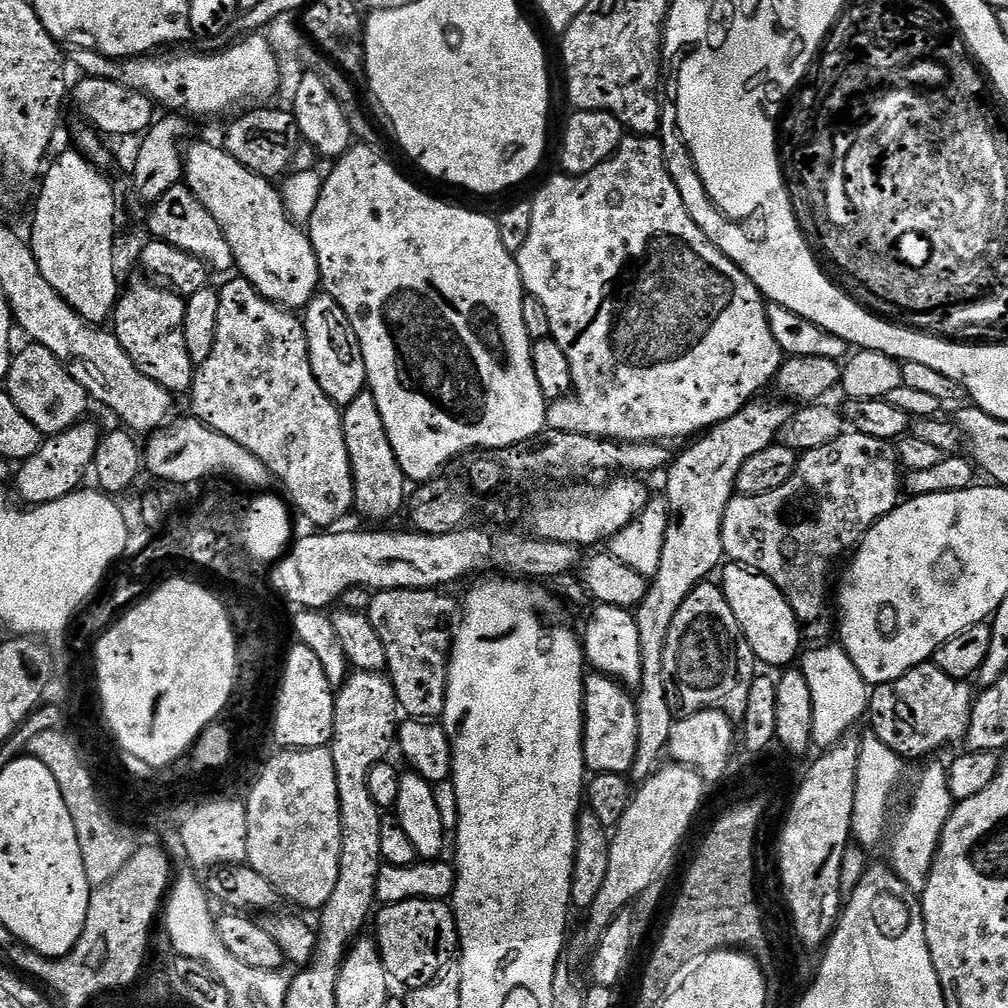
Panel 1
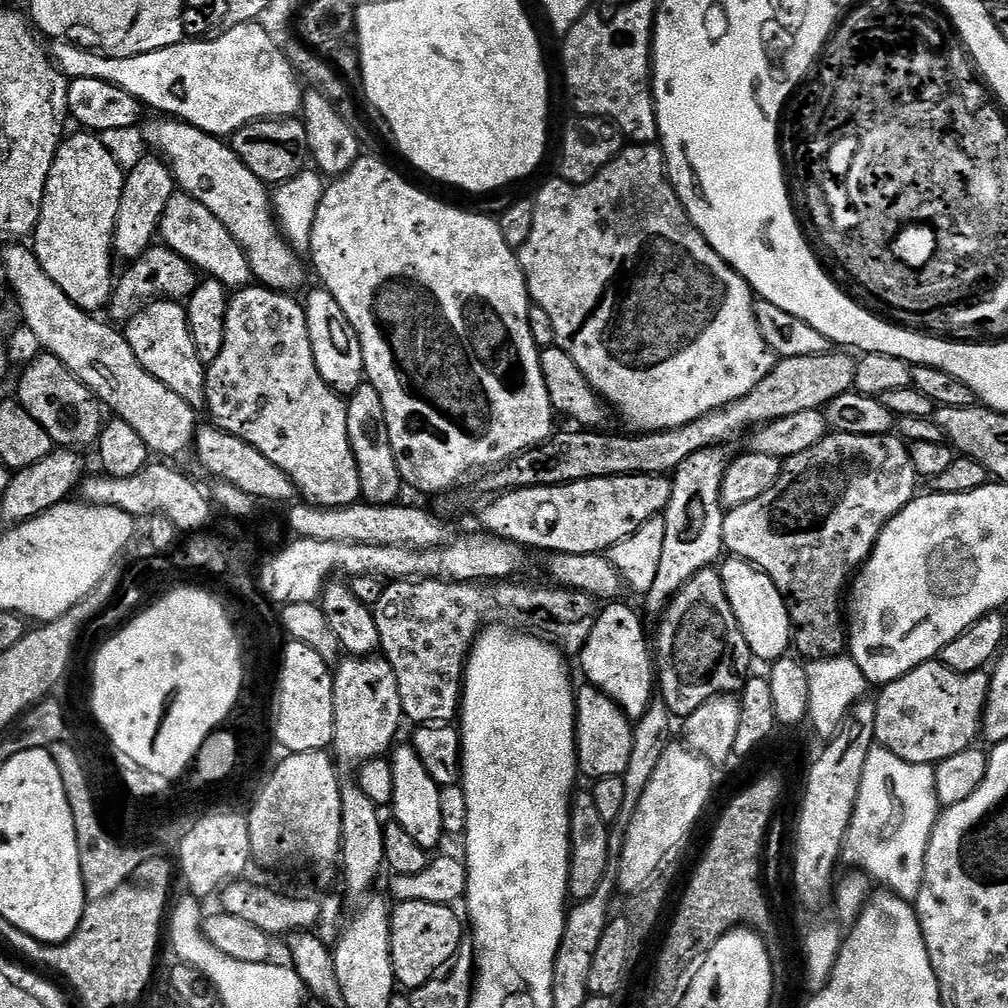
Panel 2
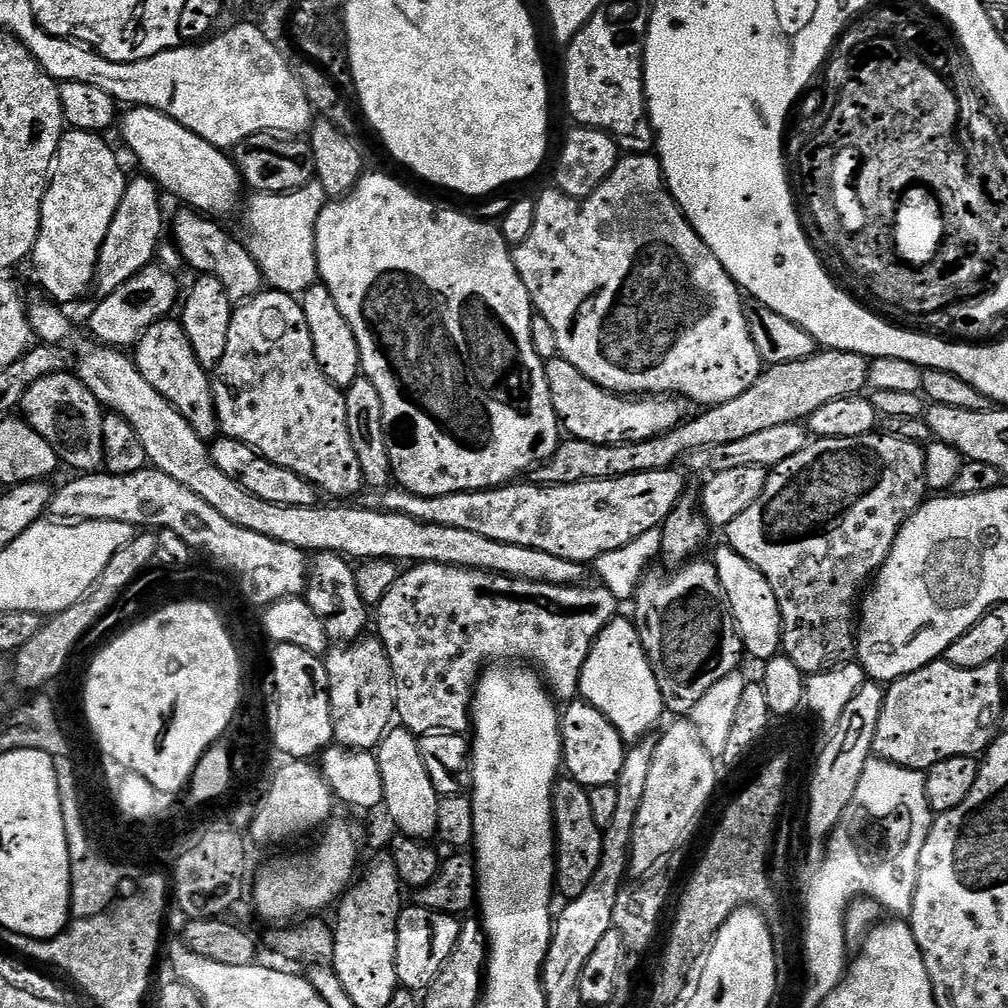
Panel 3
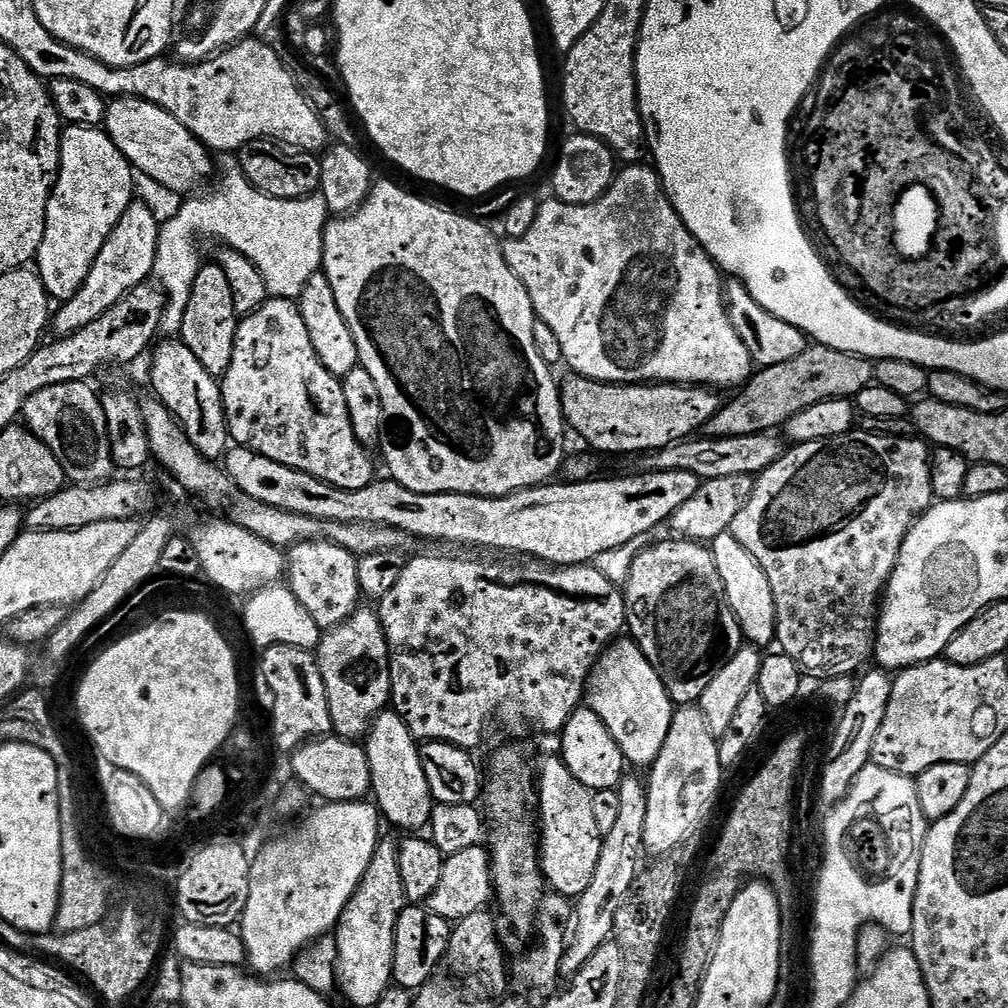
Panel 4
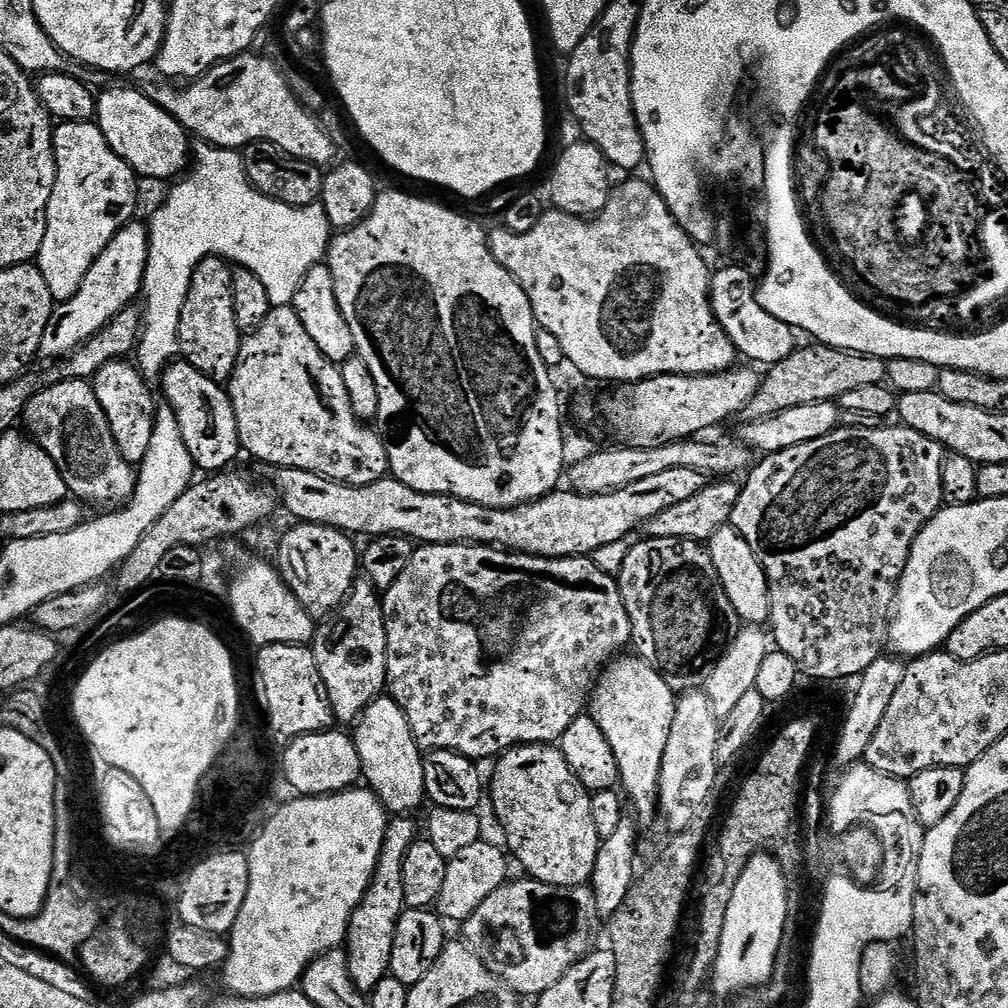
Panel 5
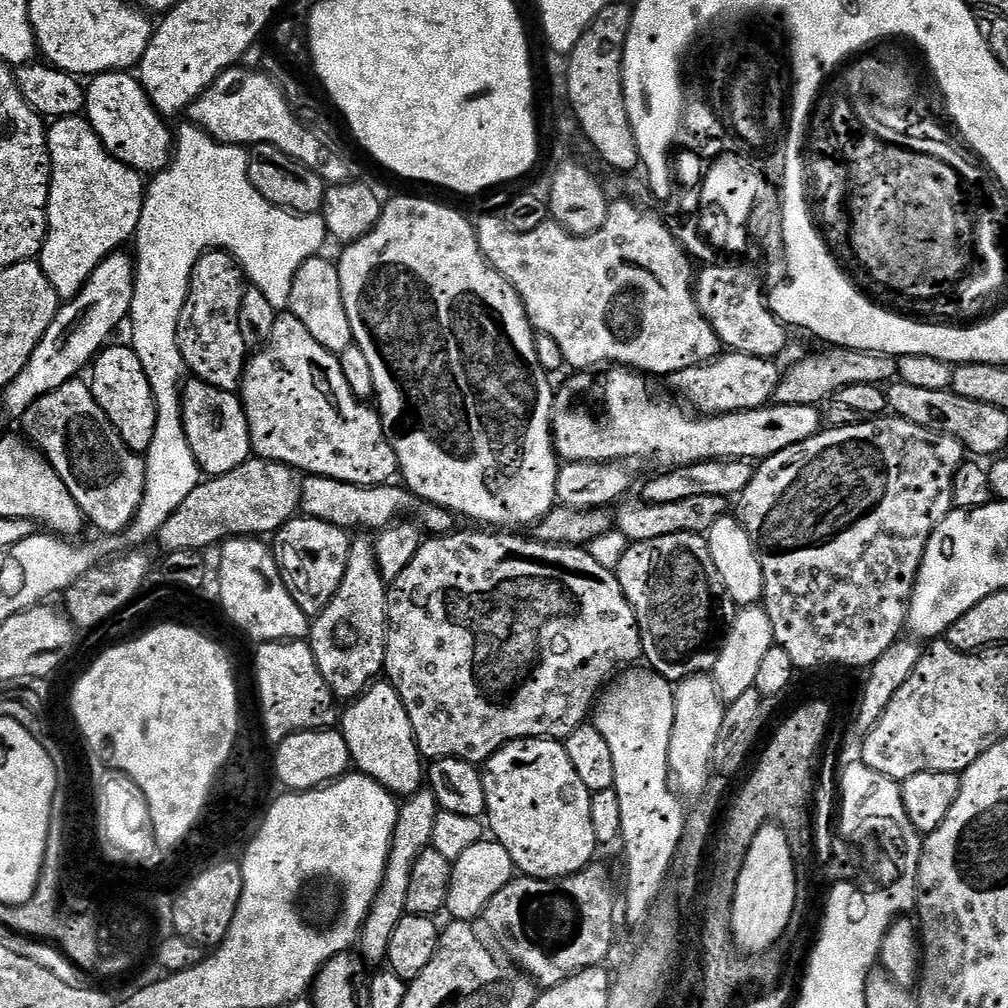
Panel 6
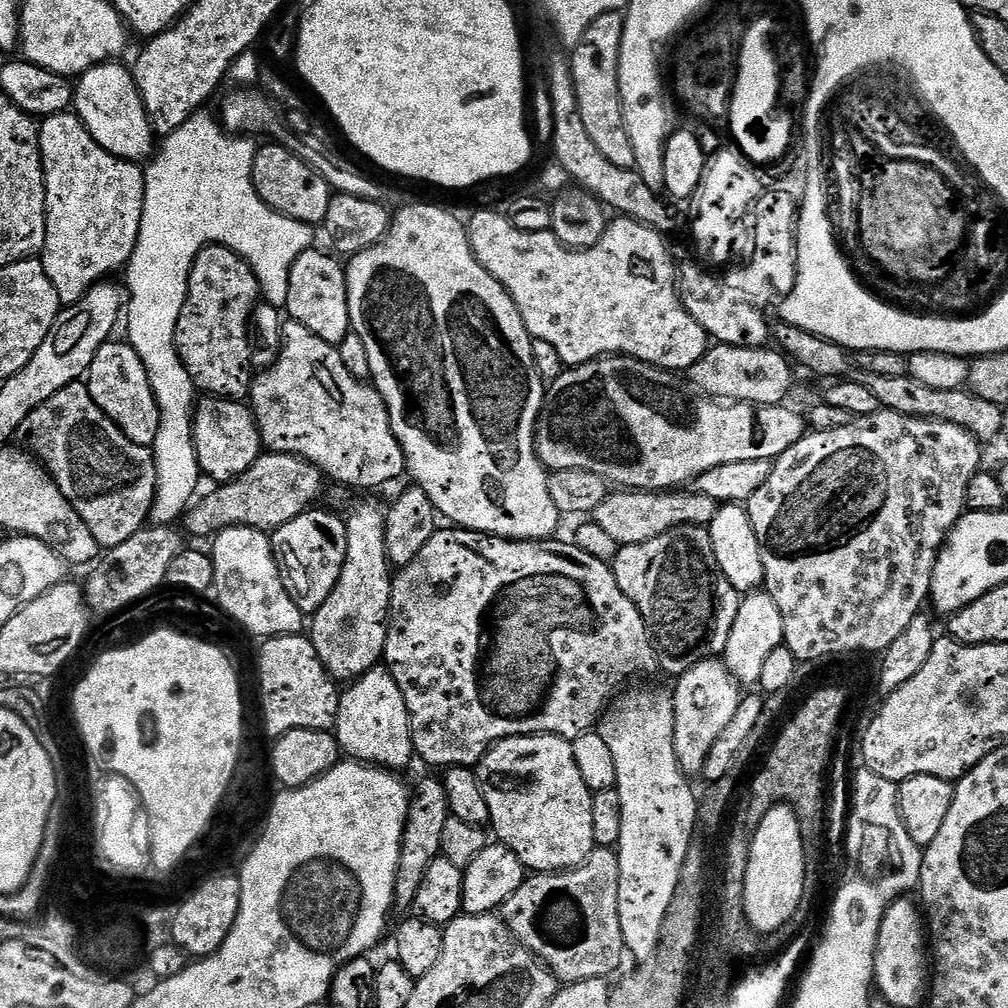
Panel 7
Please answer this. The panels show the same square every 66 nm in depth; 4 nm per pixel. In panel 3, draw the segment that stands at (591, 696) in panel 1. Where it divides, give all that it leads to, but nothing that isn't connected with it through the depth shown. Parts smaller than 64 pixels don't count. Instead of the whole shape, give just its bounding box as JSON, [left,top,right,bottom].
[560,699,628,789]

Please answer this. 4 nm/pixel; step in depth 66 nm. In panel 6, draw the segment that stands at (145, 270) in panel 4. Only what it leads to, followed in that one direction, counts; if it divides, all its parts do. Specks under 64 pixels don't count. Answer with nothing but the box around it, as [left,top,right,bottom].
[3,250,136,418]

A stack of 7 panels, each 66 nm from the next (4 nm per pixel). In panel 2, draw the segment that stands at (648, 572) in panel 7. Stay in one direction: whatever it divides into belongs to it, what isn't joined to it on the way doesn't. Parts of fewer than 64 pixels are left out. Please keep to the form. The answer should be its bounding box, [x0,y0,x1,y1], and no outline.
[654,567,754,714]

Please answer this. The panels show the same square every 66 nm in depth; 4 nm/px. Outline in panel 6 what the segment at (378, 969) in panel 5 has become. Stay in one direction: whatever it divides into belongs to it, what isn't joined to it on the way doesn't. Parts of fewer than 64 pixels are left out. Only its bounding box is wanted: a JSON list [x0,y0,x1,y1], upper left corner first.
[358,786,441,965]

